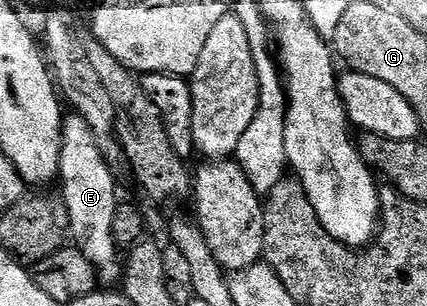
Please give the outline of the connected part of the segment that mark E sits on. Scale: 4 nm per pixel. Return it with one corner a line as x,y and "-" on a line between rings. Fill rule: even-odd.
77,114
67,115
62,121
62,161
58,176
62,180
60,195
68,210
69,239
73,247
82,252
88,262
92,262
103,285
117,285
123,279
123,265
120,256
118,260
120,249
112,234
112,222
116,219
120,203
118,184
114,181
116,172
108,166
104,154
100,154
100,146
96,146
96,138
88,122

